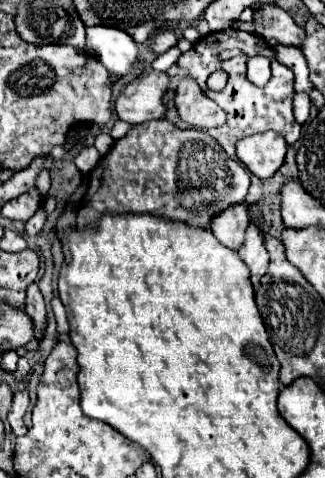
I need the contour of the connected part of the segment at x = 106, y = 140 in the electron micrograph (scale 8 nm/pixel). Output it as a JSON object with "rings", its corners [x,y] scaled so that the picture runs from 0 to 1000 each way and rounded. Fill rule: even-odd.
{"rings":[[[317,276],[292,289],[289,305],[314,326],[323,326],[338,316],[348,299],[351,291],[338,285],[338,280]]]}

